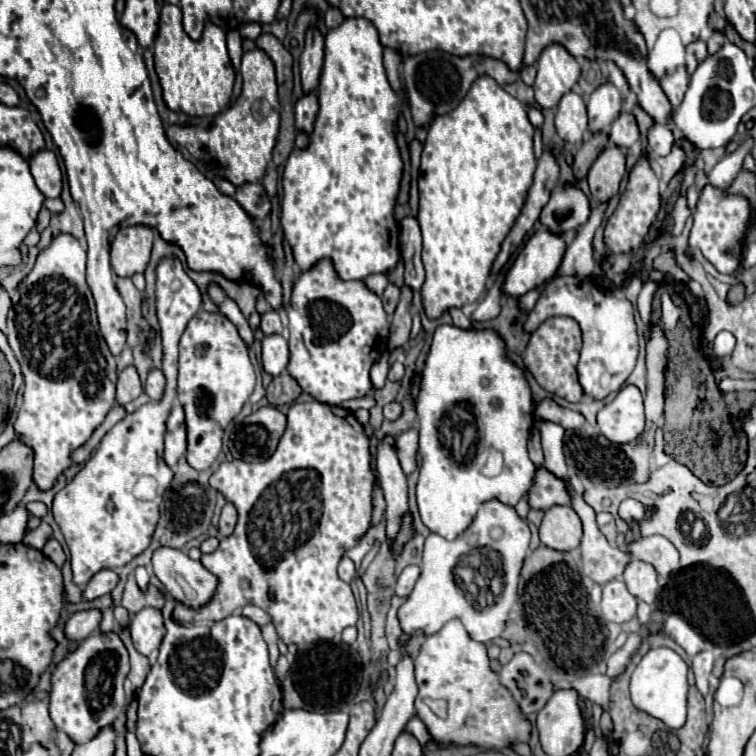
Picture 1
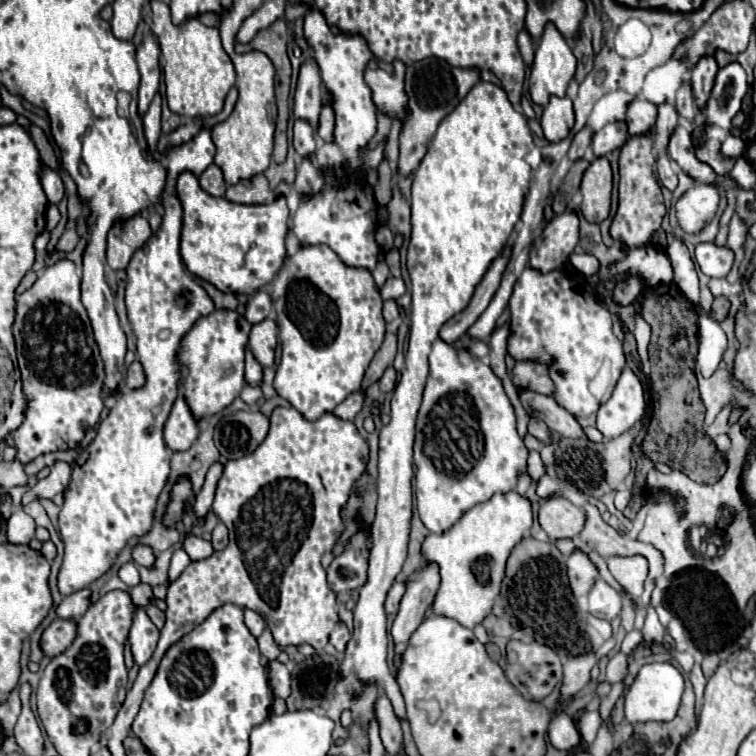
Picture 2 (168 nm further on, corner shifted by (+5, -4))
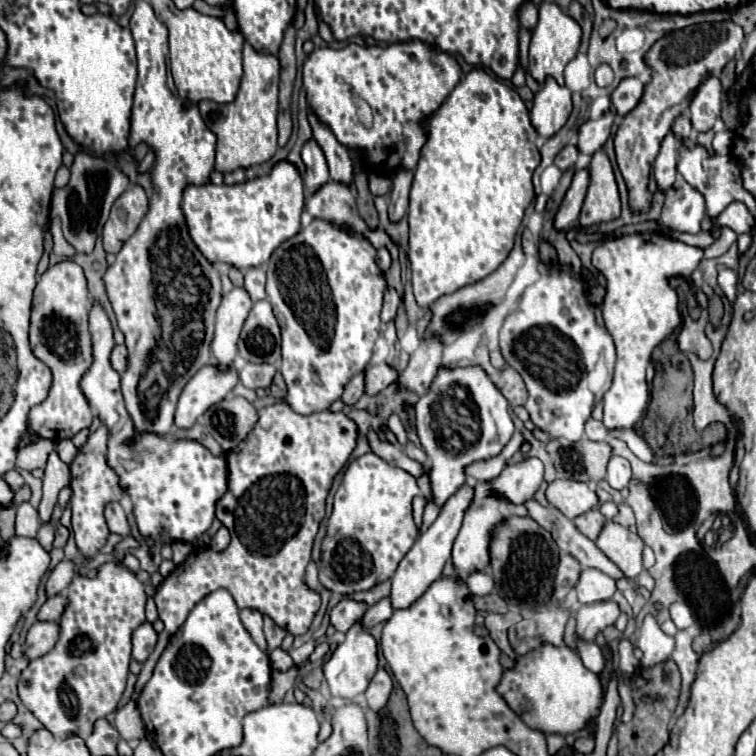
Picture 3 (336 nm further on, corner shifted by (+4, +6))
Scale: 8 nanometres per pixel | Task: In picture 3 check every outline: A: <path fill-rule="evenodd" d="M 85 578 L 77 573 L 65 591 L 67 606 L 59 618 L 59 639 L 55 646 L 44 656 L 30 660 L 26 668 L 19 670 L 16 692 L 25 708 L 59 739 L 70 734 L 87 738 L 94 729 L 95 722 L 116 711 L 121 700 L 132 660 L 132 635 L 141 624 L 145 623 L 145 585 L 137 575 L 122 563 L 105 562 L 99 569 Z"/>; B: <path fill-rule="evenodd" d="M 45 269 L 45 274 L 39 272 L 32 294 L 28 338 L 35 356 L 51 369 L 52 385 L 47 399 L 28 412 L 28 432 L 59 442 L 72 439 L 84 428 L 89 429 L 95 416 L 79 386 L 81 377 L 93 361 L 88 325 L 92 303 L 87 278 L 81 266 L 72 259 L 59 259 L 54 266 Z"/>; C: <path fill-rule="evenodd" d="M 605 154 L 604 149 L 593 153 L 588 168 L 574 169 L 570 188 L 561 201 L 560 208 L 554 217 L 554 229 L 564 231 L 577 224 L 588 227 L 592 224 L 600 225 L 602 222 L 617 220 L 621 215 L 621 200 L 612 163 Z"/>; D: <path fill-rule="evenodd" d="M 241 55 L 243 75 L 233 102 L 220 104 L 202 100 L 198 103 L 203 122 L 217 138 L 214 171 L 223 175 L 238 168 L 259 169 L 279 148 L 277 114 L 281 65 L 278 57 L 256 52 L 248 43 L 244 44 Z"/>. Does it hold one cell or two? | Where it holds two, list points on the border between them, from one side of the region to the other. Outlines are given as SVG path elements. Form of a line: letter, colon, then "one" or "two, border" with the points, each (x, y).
A: one
B: one
C: two, border (588, 168), (588, 186), (580, 207), (577, 218), (578, 222)
D: one

